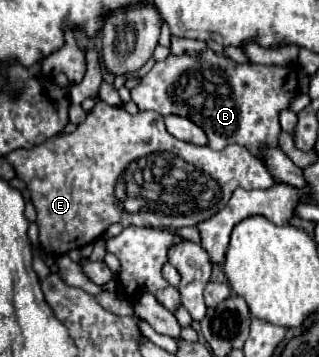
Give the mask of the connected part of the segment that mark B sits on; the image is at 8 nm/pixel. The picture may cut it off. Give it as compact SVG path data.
M204 49L204 51L200 51L198 55L168 55L164 61L158 61L142 79L140 79L140 83L136 85L136 87L132 87L130 89L130 97L132 97L132 101L138 105L138 109L140 111L146 111L146 109L152 109L152 111L158 111L160 115L180 115L180 117L186 117L186 119L190 119L190 121L194 121L204 133L206 133L206 137L208 137L208 147L210 149L224 149L226 145L232 145L232 143L238 143L238 145L242 145L242 147L246 147L250 153L254 153L262 163L266 163L266 159L264 159L264 149L268 149L268 147L276 147L278 145L278 135L282 133L282 129L280 129L280 121L278 121L278 115L280 115L280 111L284 111L284 109L288 109L290 107L290 103L292 103L292 99L298 95L298 73L296 73L296 69L294 67L282 67L282 65L258 65L258 63L236 63L236 61L232 61L230 57L226 57L226 55L220 55L220 53L214 53L214 51L208 51L208 49Z

